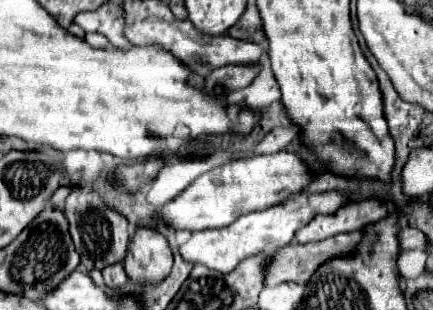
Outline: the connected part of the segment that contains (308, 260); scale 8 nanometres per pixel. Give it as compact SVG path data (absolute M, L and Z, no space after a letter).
M348 232L348 234L338 234L336 238L326 238L326 240L320 240L320 242L308 242L308 244L286 244L278 250L272 250L268 254L268 260L264 264L266 268L266 276L264 276L264 286L276 286L276 284L282 284L282 282L296 282L296 284L304 284L312 274L314 270L334 258L334 256L346 256L350 252L354 252L354 248L360 244L360 238L362 238L362 232Z

